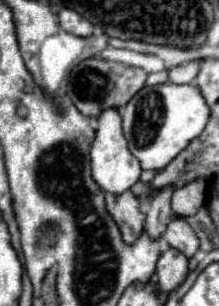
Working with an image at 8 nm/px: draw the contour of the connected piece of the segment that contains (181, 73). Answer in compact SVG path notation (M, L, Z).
M185 62L185 64L179 64L175 68L169 70L169 82L175 82L175 84L189 84L195 80L199 72L199 64L197 62Z

